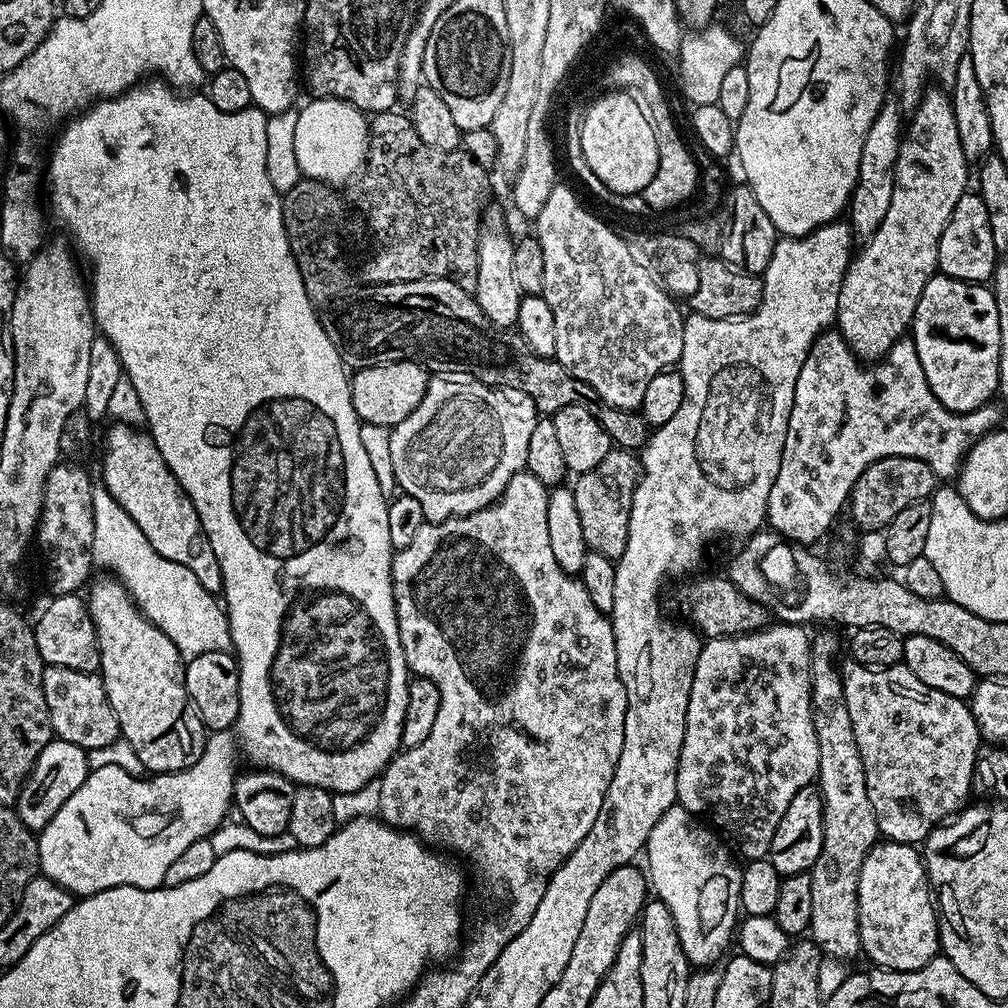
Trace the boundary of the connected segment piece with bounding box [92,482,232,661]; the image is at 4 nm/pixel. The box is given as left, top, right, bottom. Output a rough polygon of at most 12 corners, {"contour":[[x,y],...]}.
{"contour":[[103,483],[92,559],[185,661],[232,652],[221,601]]}

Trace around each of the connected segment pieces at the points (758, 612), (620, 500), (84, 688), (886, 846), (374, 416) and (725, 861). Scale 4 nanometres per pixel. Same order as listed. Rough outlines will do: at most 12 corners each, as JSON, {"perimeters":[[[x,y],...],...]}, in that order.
{"perimeters":[[[727,575],[688,578],[676,608],[704,638],[769,627]],[[612,452],[571,485],[591,551],[626,550],[640,461]],[[42,674],[55,739],[88,752],[121,739],[99,674]],[[873,845],[858,874],[863,955],[913,972],[940,952],[923,855]],[[418,360],[357,368],[350,380],[361,422],[391,430],[429,379]],[[677,802],[646,845],[692,966],[733,943],[742,868]]]}

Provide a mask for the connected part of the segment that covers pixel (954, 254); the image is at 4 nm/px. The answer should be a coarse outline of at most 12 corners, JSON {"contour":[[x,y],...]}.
{"contour":[[958,198],[938,242],[939,271],[991,281],[998,249],[986,202]]}

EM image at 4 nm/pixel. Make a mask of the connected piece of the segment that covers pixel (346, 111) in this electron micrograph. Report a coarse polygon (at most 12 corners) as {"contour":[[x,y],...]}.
{"contour":[[344,100],[297,111],[300,175],[344,184],[368,159],[369,117]]}

